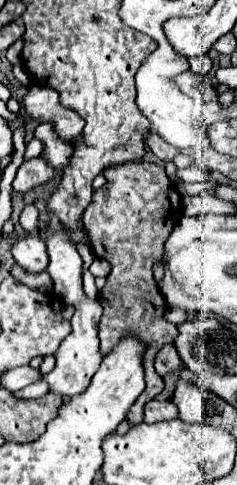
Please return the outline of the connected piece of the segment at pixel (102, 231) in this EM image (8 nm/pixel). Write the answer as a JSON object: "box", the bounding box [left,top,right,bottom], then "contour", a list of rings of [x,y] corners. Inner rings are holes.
{"box":[83,161,181,425],"contour":[[[143,161],[125,163],[105,169],[105,177],[107,185],[93,193],[93,201],[83,213],[83,223],[91,235],[95,257],[101,257],[111,265],[111,273],[107,275],[107,283],[99,295],[103,305],[103,317],[99,323],[101,353],[107,355],[127,331],[139,333],[139,337],[149,345],[149,357],[145,357],[147,389],[127,413],[129,423],[137,425],[143,421],[145,403],[163,391],[163,379],[153,369],[155,355],[177,337],[177,327],[165,319],[167,303],[153,279],[153,265],[161,261],[163,243],[179,221],[177,209],[181,205],[175,185],[159,165]]]}

